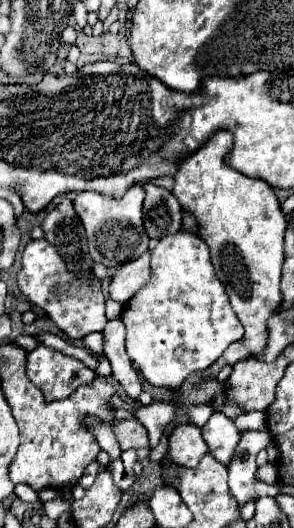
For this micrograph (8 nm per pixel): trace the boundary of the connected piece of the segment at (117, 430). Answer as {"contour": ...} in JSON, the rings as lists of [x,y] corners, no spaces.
{"contour":[[[138,420],[114,422],[112,430],[116,434],[116,440],[118,440],[122,452],[130,450],[130,448],[148,448],[148,432]]]}

